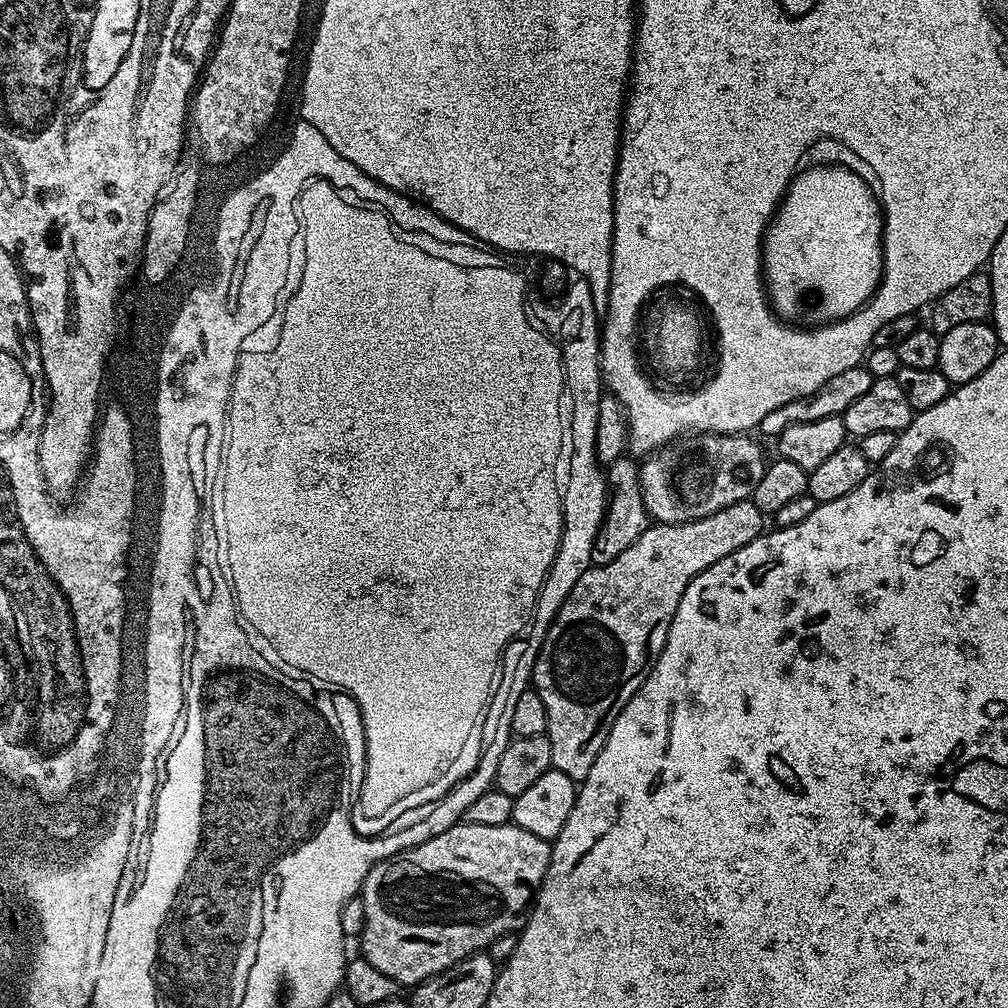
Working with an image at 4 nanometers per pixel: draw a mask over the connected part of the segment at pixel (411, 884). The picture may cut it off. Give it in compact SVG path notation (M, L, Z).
M461 822L418 846L378 862L366 874L362 885L365 926L358 937L359 951L375 970L389 975L401 986L415 986L437 976L467 956L487 950L494 938L521 927L522 917L548 875L551 853L549 841L516 823L474 826Z

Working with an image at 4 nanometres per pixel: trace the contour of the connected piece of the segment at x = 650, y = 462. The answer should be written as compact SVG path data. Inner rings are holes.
M717 432L688 434L643 457L640 485L649 517L658 524L694 522L749 499L766 469L764 452L752 438L748 434L723 436Z

